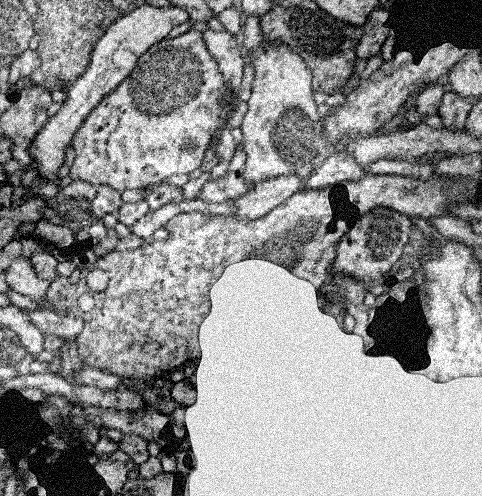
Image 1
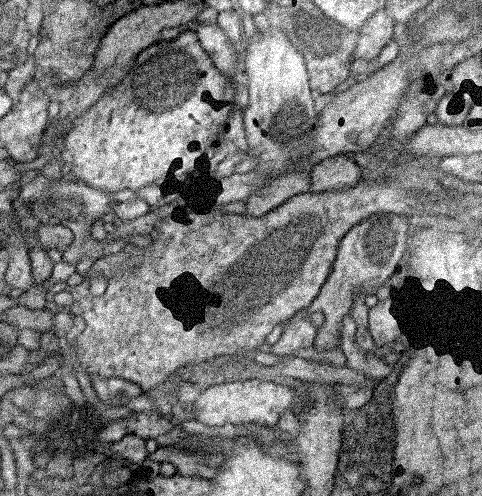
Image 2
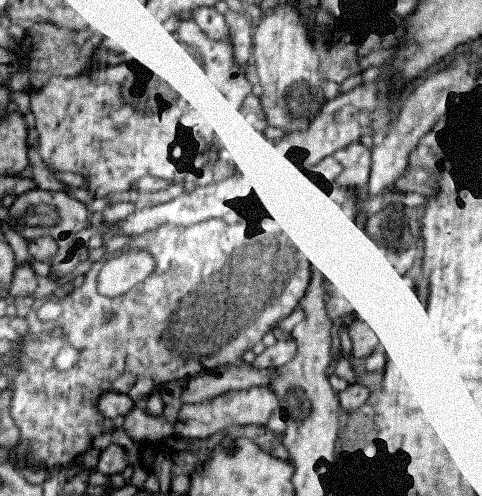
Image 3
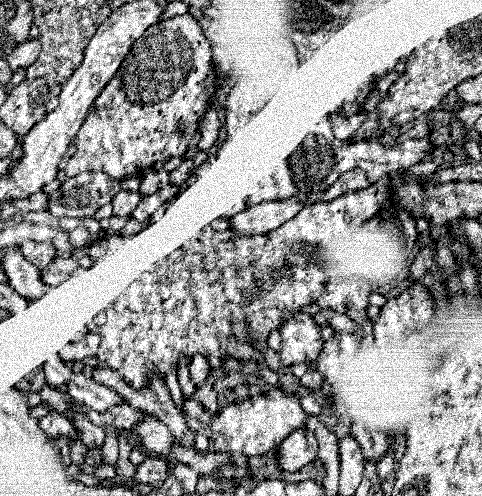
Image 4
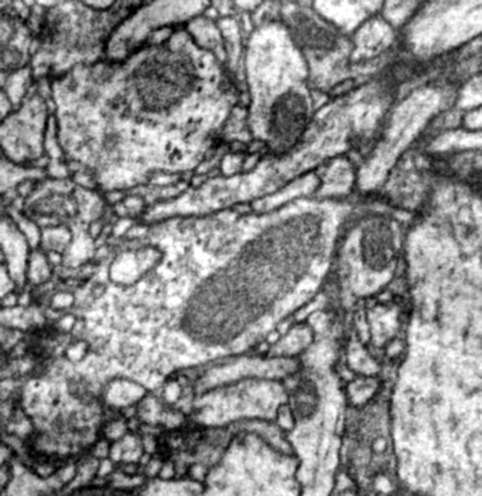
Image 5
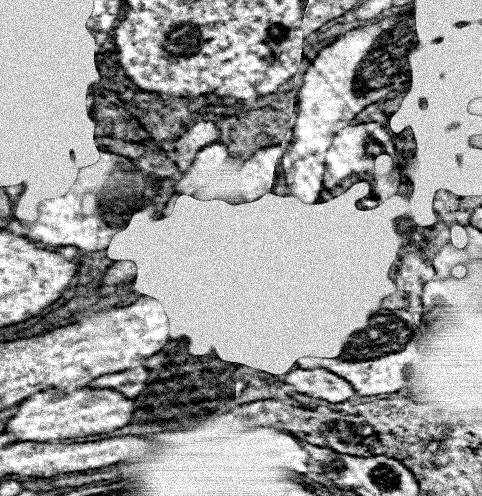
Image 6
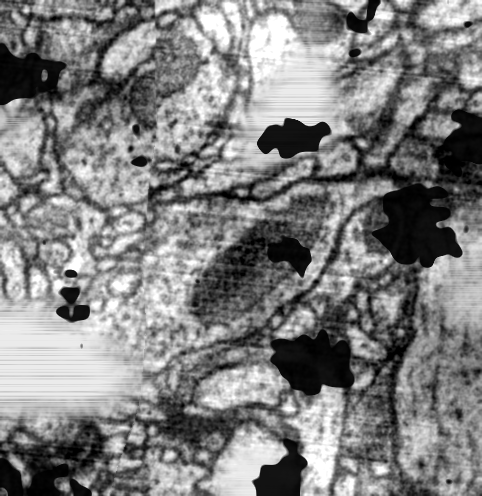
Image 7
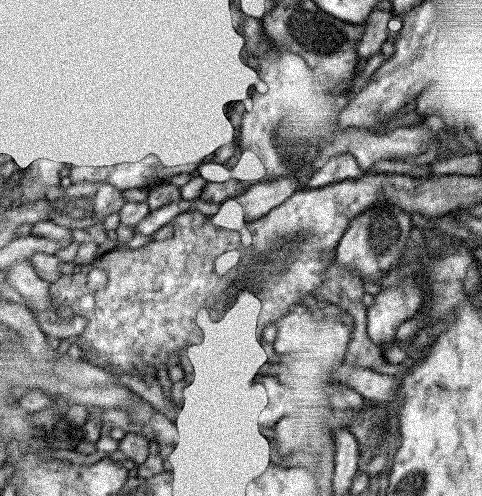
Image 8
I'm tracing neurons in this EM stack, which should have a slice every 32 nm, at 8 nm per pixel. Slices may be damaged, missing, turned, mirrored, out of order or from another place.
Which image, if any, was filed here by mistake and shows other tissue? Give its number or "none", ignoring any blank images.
6

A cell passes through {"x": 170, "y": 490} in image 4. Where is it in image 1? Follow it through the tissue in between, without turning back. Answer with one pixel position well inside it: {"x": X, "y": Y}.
{"x": 149, "y": 468}

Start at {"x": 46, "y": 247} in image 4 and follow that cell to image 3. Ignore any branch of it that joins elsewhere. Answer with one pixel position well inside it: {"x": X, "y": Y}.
{"x": 25, "y": 284}

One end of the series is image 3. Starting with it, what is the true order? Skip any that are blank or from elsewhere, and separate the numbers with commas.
3, 5, 7, 2, 1, 8, 4

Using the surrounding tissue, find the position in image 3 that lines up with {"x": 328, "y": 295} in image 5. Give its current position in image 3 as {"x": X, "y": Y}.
{"x": 310, "y": 309}

